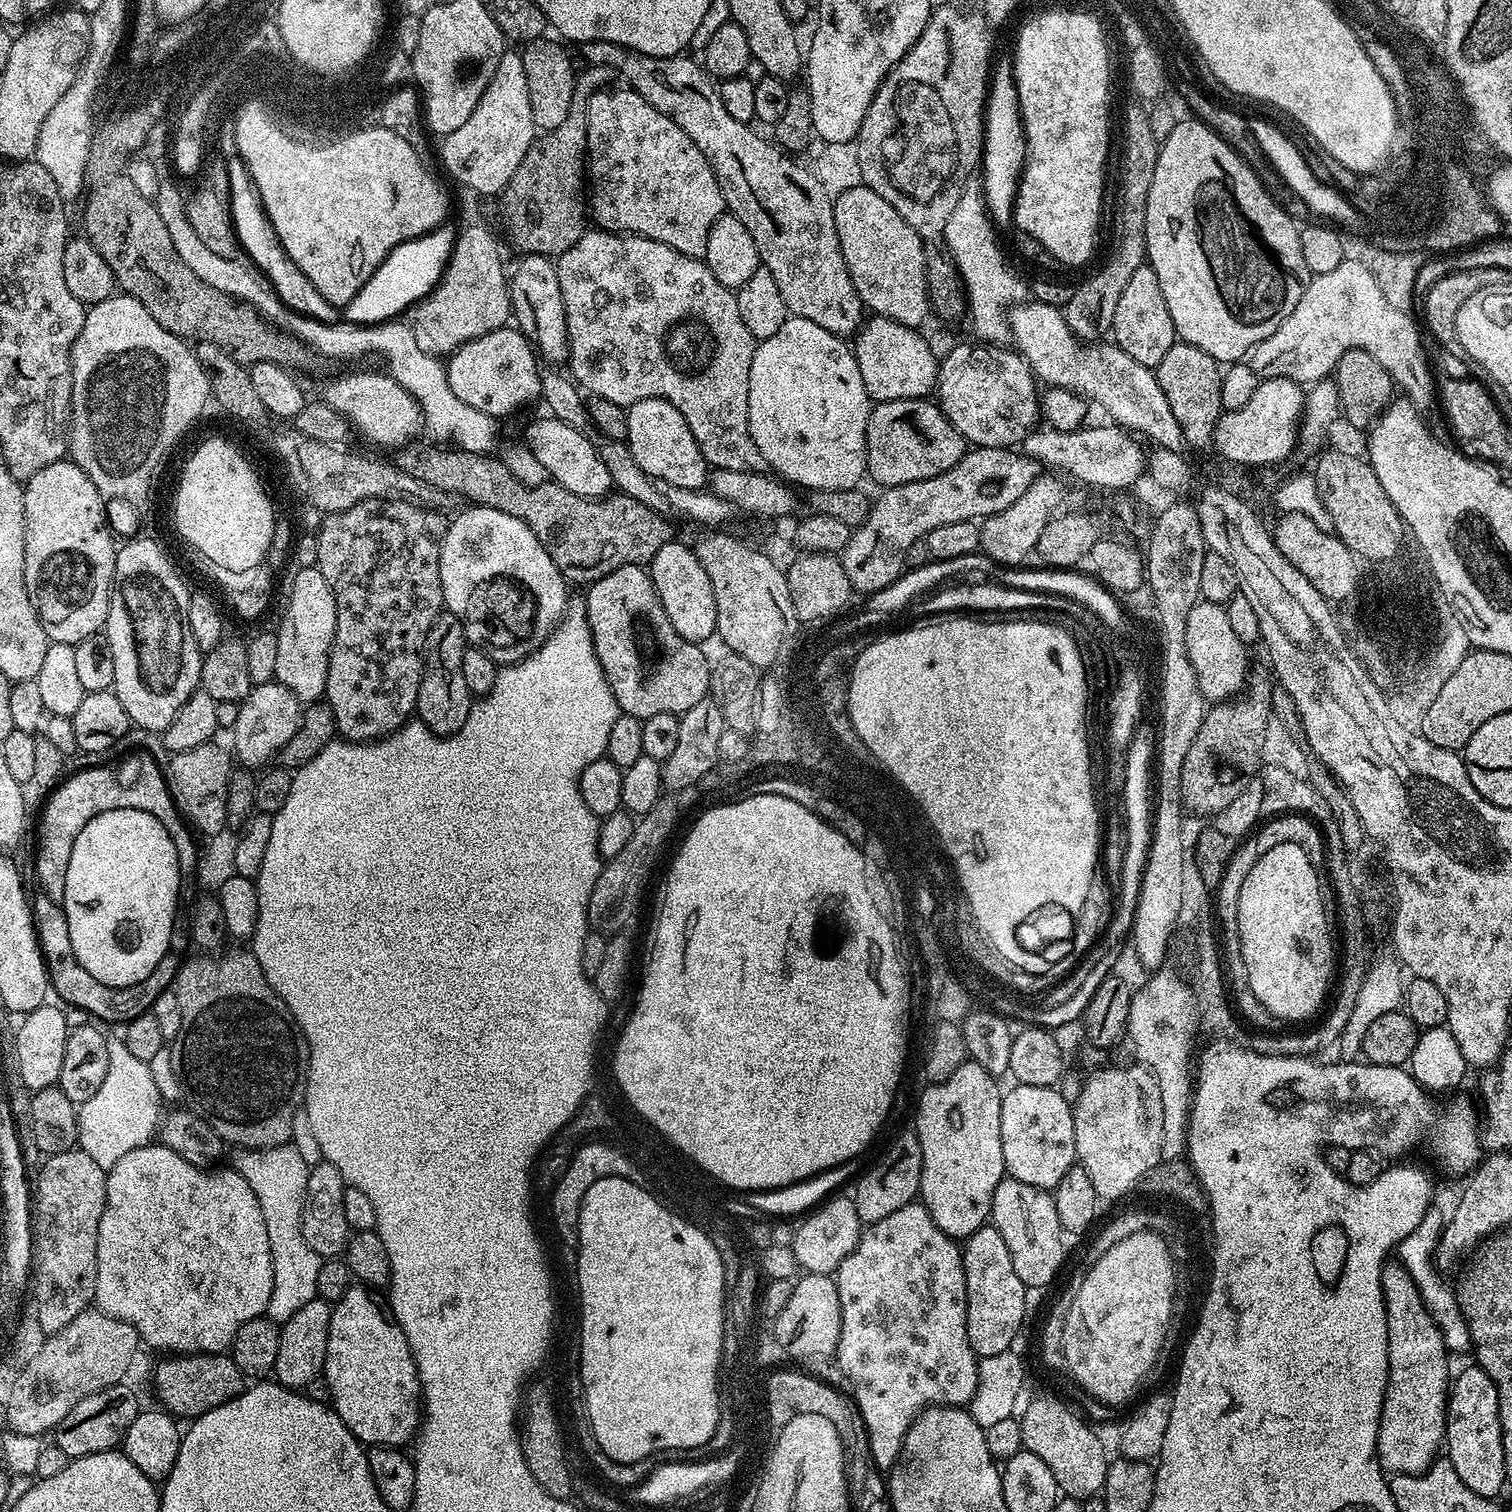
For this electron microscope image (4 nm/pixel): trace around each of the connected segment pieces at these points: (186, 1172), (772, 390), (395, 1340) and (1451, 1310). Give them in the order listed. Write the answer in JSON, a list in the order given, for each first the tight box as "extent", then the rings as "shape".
[{"extent":[94,1142,274,1354],"shape":[[[149,1142],[118,1158],[117,1164],[107,1173],[105,1210],[101,1216],[97,1234],[97,1278],[94,1304],[107,1316],[113,1316],[122,1322],[134,1325],[136,1333],[145,1345],[161,1348],[164,1354],[223,1353],[231,1345],[234,1334],[238,1334],[238,1326],[242,1326],[242,1322],[250,1322],[250,1318],[265,1315],[268,1311],[274,1270],[270,1254],[270,1234],[266,1234],[266,1222],[262,1222],[262,1210],[258,1206],[258,1198],[254,1190],[250,1190],[246,1178],[242,1178],[234,1170],[216,1171],[194,1166],[186,1162],[186,1158],[174,1154],[172,1148],[166,1148],[159,1142]]]},{"extent":[748,315,870,491],"shape":[[[789,315],[784,324],[782,326],[778,326],[778,334],[770,334],[770,338],[766,338],[765,340],[761,340],[759,343],[757,343],[756,353],[752,359],[752,365],[750,366],[750,398],[748,399],[748,421],[750,422],[750,434],[752,435],[754,446],[758,446],[758,450],[762,450],[762,458],[766,458],[769,469],[771,469],[771,471],[775,473],[777,477],[783,478],[785,481],[791,482],[793,485],[801,484],[803,487],[802,489],[804,490],[820,489],[822,491],[830,491],[838,490],[839,488],[855,488],[860,484],[859,480],[862,478],[865,479],[866,476],[866,469],[868,467],[868,455],[866,454],[864,447],[866,446],[866,426],[868,425],[870,401],[868,395],[866,394],[866,386],[862,382],[862,374],[858,370],[858,362],[856,361],[853,349],[849,347],[849,345],[847,348],[847,346],[844,344],[847,343],[845,343],[841,337],[835,336],[833,332],[826,330],[822,326],[818,326],[818,322],[810,322],[801,316]]]},{"extent":[323,1286,422,1446],"shape":[[[353,1286],[346,1290],[346,1294],[342,1294],[342,1298],[332,1304],[332,1317],[330,1318],[330,1330],[328,1331],[328,1341],[326,1342],[326,1358],[324,1359],[323,1379],[328,1381],[328,1389],[332,1395],[330,1404],[334,1409],[340,1421],[348,1427],[356,1439],[365,1446],[404,1446],[404,1443],[411,1441],[417,1435],[418,1429],[422,1423],[422,1389],[420,1386],[420,1377],[416,1371],[416,1359],[412,1356],[412,1351],[408,1345],[406,1334],[400,1325],[387,1311],[384,1312],[376,1305],[376,1300],[372,1296],[373,1293],[364,1286]]]},{"extent":[1396,1181,1467,1334],"shape":[[[1451,1181],[1452,1184],[1440,1187],[1433,1193],[1433,1198],[1429,1204],[1426,1214],[1423,1215],[1422,1222],[1415,1227],[1413,1235],[1407,1236],[1400,1240],[1396,1247],[1396,1255],[1399,1263],[1410,1274],[1413,1282],[1418,1287],[1419,1296],[1423,1300],[1423,1304],[1427,1308],[1427,1312],[1434,1318],[1434,1322],[1438,1325],[1440,1332],[1451,1334],[1451,1332],[1467,1331],[1467,1324],[1464,1315],[1460,1312],[1457,1304],[1455,1291],[1450,1284],[1446,1284],[1443,1276],[1436,1268],[1434,1263],[1436,1247],[1440,1241],[1440,1235],[1444,1232],[1447,1219],[1452,1217],[1458,1205],[1462,1202],[1465,1193],[1464,1184],[1461,1181]]]}]

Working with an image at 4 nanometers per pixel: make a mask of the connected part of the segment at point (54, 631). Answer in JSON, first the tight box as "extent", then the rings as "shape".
{"extent":[24,462,117,646],"shape":[[[61,462],[51,464],[38,474],[26,481],[24,489],[24,581],[26,582],[26,594],[42,622],[42,630],[46,633],[49,641],[54,644],[71,644],[75,646],[82,638],[90,638],[97,635],[103,629],[105,620],[108,619],[108,603],[112,593],[112,579],[114,578],[114,562],[116,561],[117,541],[114,533],[109,528],[108,521],[105,519],[105,499],[90,482],[90,478],[80,467],[71,462]]]}

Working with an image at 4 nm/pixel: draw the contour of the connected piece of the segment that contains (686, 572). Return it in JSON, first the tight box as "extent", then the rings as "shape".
{"extent":[650,542,717,642],"shape":[[[669,542],[663,544],[654,554],[650,565],[650,575],[658,598],[668,615],[668,621],[682,638],[693,642],[705,642],[711,636],[717,635],[716,631],[716,599],[710,578],[697,558],[695,551],[684,544]]]}

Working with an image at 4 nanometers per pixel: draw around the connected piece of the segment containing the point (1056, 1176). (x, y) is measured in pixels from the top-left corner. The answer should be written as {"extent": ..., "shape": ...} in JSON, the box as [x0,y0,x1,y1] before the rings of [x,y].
{"extent":[1000,1084,1077,1190],"shape":[[[1016,1084],[1009,1092],[1007,1089],[1003,1093],[1000,1113],[1004,1170],[1018,1182],[1052,1190],[1077,1163],[1073,1105],[1060,1090],[1056,1086],[1047,1088]]]}

